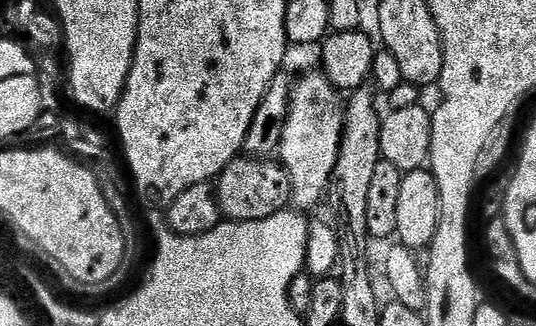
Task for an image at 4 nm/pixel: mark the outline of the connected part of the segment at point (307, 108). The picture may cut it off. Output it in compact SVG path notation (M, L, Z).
M314 70L307 76L298 76L294 81L294 89L290 91L290 109L286 114L282 141L278 147L277 155L280 163L290 176L290 198L293 207L298 210L314 208L321 202L322 196L327 195L330 187L330 179L336 170L336 162L340 152L342 141L342 118L344 115L344 100L338 89L332 86L332 82L321 71Z

